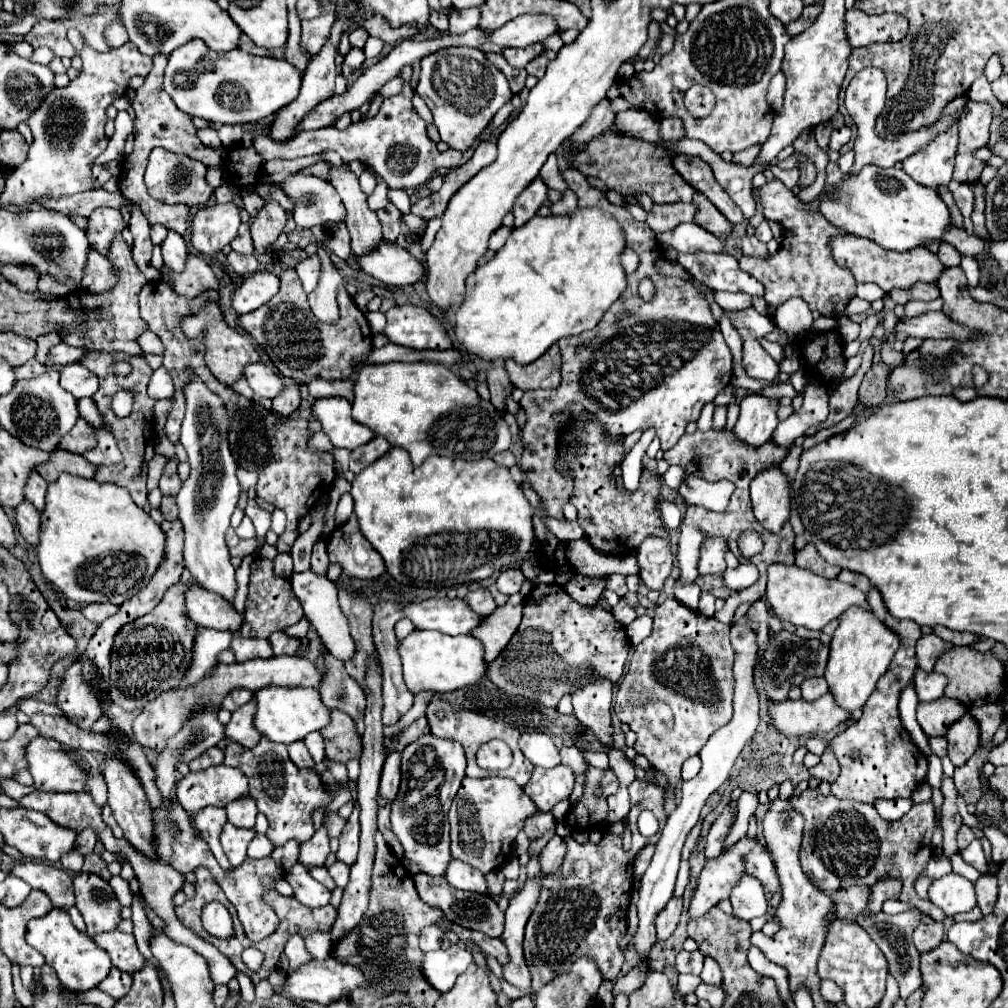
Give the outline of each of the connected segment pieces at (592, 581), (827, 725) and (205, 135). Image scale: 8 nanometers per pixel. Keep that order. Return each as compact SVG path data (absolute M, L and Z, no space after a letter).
M575 576L567 586L567 594L581 606L595 606L597 598L601 596L601 592L605 590L603 588L605 582L603 582L603 576L595 576L595 578L589 578L589 576Z
M831 692L815 702L807 702L803 698L773 702L769 706L769 714L777 730L785 736L829 734L851 720L851 714L835 702Z
M203 128L203 130L197 132L197 136L199 136L199 140L201 140L205 146L221 148L221 140L219 140L219 136L217 136L217 130L213 130L213 128Z

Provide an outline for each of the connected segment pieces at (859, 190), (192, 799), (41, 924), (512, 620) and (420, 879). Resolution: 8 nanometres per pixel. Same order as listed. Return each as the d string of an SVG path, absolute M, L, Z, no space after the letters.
M863 168L857 176L845 180L839 190L821 196L821 212L835 226L897 252L941 242L947 228L953 226L949 206L941 200L937 190L915 182L899 168Z
M211 766L201 772L189 772L177 784L177 800L189 812L197 814L205 806L225 806L231 800L249 794L247 778L239 768Z
M53 908L43 918L31 920L27 924L27 942L45 956L45 962L55 968L61 984L73 992L75 988L83 988L83 992L95 988L113 966L107 952L103 952L103 948L99 948L87 934L79 932L69 914L61 908Z
M513 594L505 606L499 606L491 616L487 616L487 624L481 624L481 628L471 632L483 642L487 662L493 662L505 650L507 642L513 638L521 624L521 616L523 594Z
M413 874L413 882L415 888L419 888L419 898L429 904L431 908L439 908L445 916L445 920L459 924L463 928L469 930L479 930L487 936L501 936L503 932L503 912L499 910L497 902L491 896L479 896L477 892L463 892L463 890L455 890L451 884L447 884L447 880L431 880L431 876L423 876L423 874Z

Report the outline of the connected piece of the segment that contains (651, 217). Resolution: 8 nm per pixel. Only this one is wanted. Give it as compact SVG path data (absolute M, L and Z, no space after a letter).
M693 203L653 204L653 212L648 214L646 223L653 232L663 233L682 222L692 222L695 214Z

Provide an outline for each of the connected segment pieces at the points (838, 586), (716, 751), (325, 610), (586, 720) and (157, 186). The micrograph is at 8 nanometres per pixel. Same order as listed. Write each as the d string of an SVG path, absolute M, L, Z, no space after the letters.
M773 564L769 568L769 584L767 584L765 600L773 606L777 618L791 622L793 626L805 626L809 630L823 630L823 626L839 618L853 604L867 606L865 594L853 588L851 584L843 584L839 580L827 580L795 564L793 566Z
M733 624L731 626L731 644L733 644L733 650L735 650L735 662L733 662L733 678L735 678L733 718L731 718L729 724L719 728L719 732L715 732L711 736L711 740L703 746L703 750L699 752L699 756L703 760L701 772L693 780L683 780L681 782L681 802L669 814L667 824L665 824L665 828L661 832L661 840L657 842L657 850L655 850L655 856L651 860L651 866L647 868L645 876L641 878L639 902L637 902L639 930L637 930L635 938L633 938L633 944L635 944L637 952L645 954L645 956L649 954L651 946L655 944L655 918L667 906L667 902L673 898L673 888L675 888L677 870L679 870L679 862L681 862L681 850L683 850L683 844L687 840L687 834L697 824L697 820L701 816L701 808L707 802L707 798L721 784L725 784L729 780L731 768L733 768L739 752L753 738L753 734L757 730L757 724L759 724L759 692L757 692L755 680L753 680L753 670L755 670L757 658L759 658L757 634L749 624Z
M313 570L297 574L291 580L291 586L293 586L293 592L295 592L297 600L303 606L303 612L305 612L309 624L315 628L315 632L319 634L325 648L341 662L351 660L355 656L355 642L353 642L351 634L349 634L347 616L341 612L339 602L337 602L337 586L325 574L315 574Z
M595 680L573 694L573 706L577 720L593 732L593 736L609 752L613 744L613 724L611 724L611 682Z
M155 148L149 156L145 184L155 200L161 200L165 204L185 204L189 208L201 208L213 196L213 188L207 184L205 172L207 168L199 160Z

